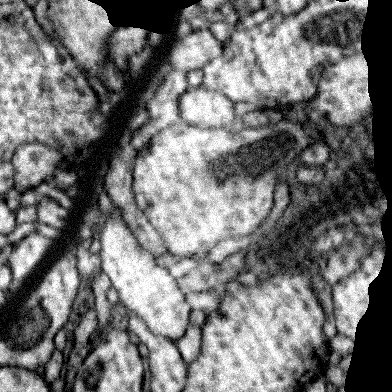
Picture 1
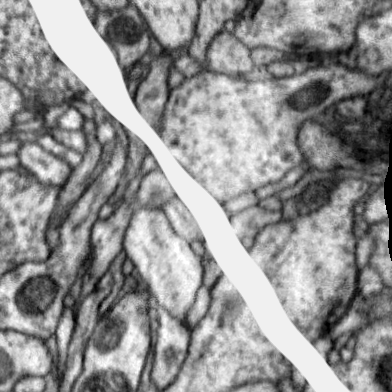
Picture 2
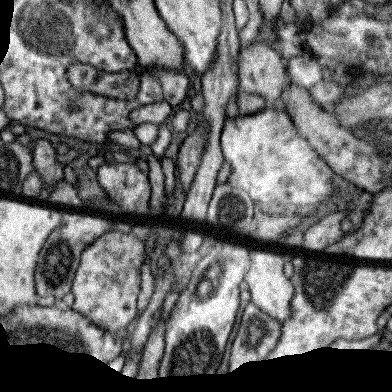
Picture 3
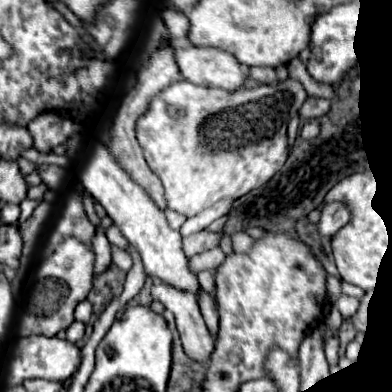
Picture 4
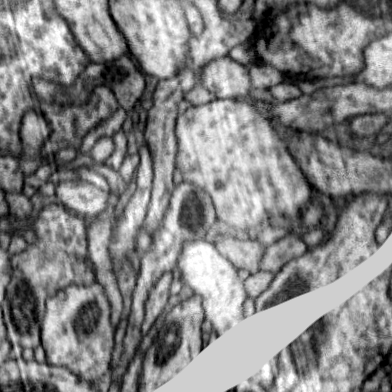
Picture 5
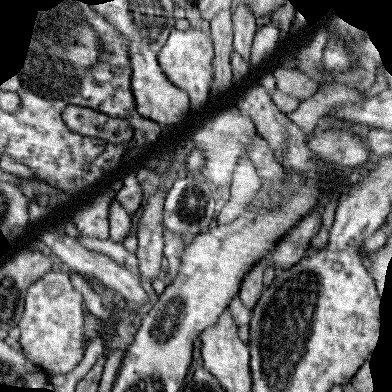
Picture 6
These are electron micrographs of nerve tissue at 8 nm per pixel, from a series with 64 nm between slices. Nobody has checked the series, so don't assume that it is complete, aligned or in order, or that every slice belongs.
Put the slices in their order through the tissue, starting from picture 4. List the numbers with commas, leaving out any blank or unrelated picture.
4, 1, 2, 5, 3, 6

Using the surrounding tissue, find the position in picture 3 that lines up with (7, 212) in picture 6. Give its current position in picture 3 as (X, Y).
(17, 168)

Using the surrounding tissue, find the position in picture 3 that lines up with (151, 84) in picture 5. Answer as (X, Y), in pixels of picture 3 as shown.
(196, 84)

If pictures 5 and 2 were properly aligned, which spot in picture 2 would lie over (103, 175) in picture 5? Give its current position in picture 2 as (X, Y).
(74, 147)

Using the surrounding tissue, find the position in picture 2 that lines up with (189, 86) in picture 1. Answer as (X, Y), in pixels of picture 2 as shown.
(221, 36)

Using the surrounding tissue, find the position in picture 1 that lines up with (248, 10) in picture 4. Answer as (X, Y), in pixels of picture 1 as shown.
(255, 58)

